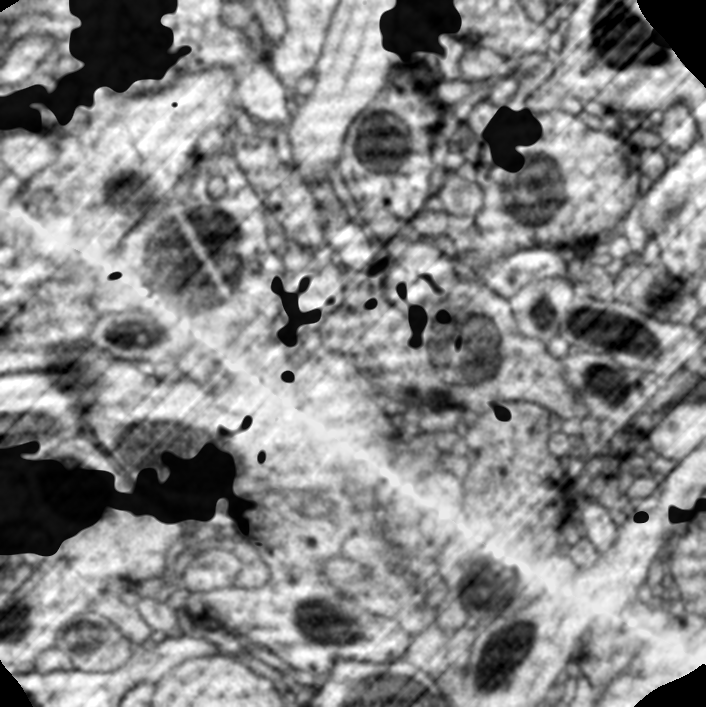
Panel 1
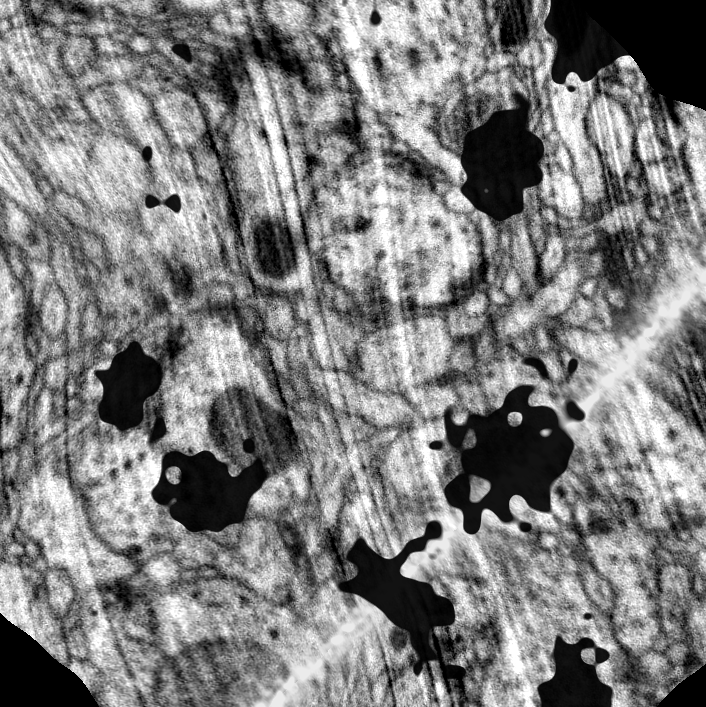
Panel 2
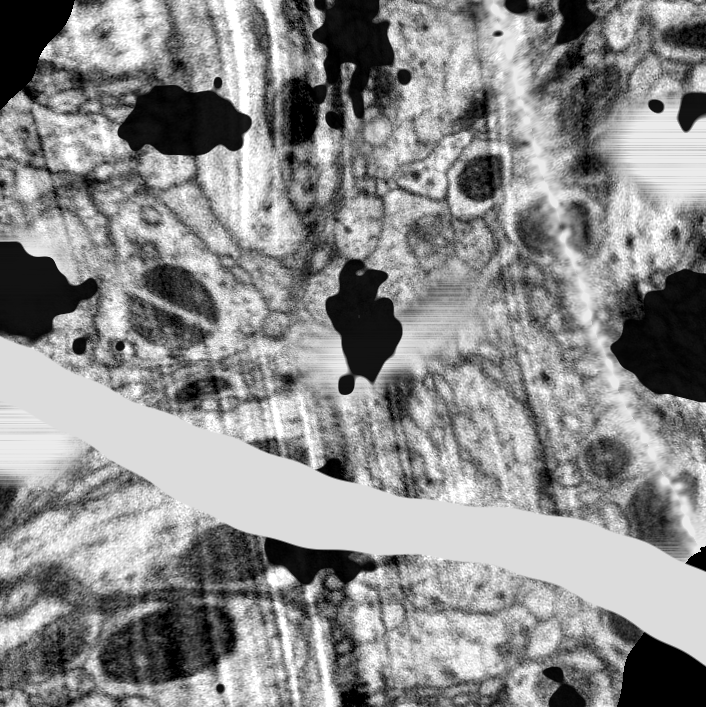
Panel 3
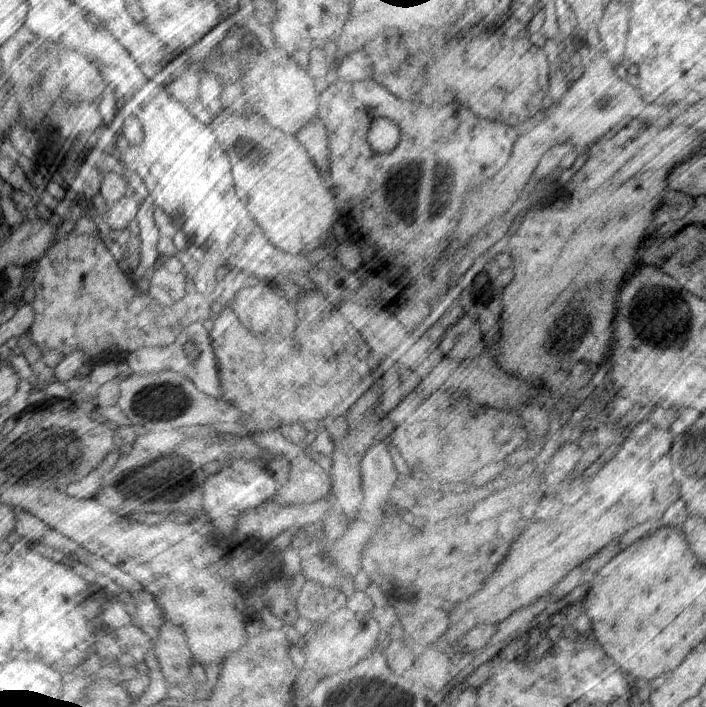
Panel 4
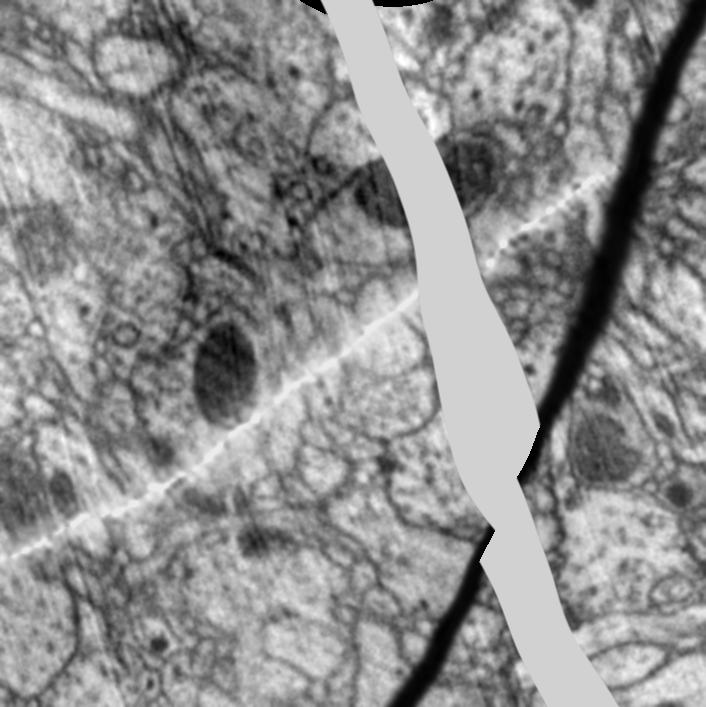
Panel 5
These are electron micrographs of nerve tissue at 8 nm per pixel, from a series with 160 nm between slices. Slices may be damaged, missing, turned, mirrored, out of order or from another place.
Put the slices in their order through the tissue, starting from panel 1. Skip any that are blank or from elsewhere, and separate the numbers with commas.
1, 3, 4, 5, 2

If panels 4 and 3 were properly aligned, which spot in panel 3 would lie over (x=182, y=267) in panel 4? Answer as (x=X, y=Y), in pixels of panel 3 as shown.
(x=363, y=129)

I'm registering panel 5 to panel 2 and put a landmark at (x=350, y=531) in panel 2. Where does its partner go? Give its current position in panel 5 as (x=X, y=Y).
(x=225, y=232)

